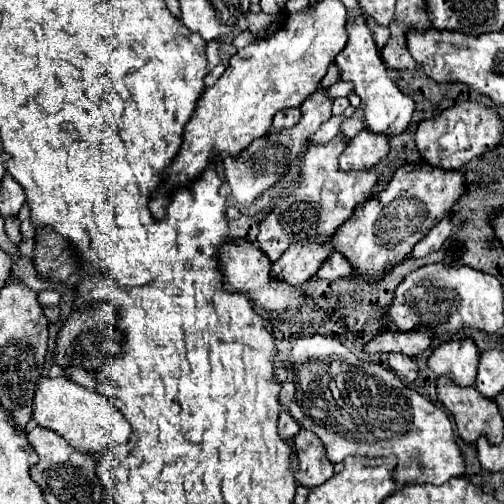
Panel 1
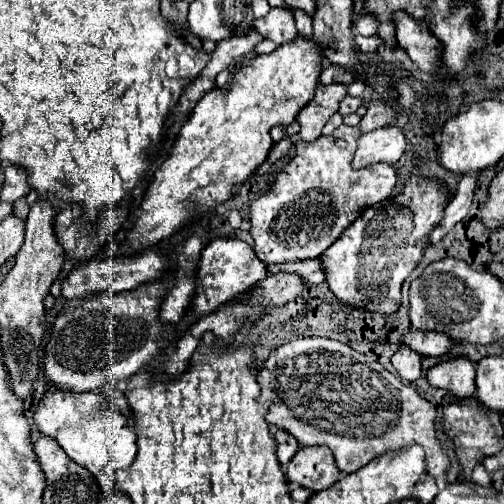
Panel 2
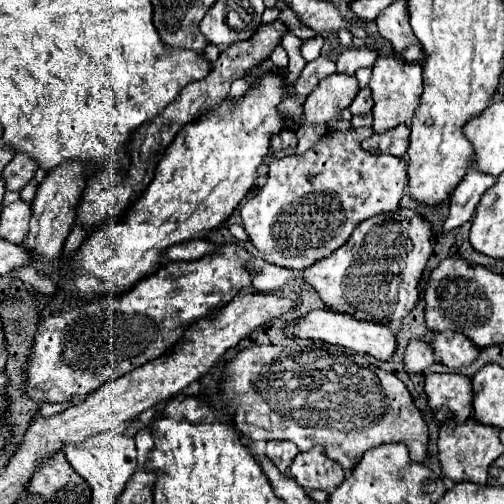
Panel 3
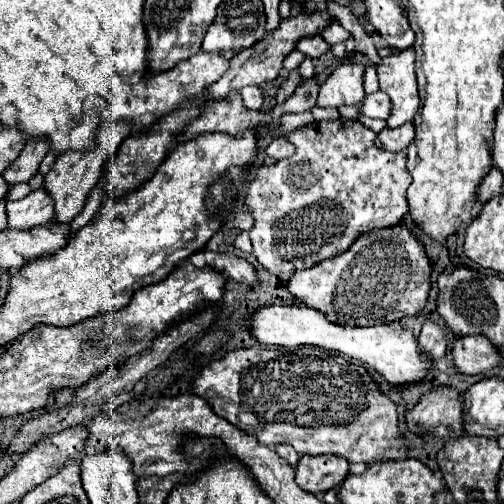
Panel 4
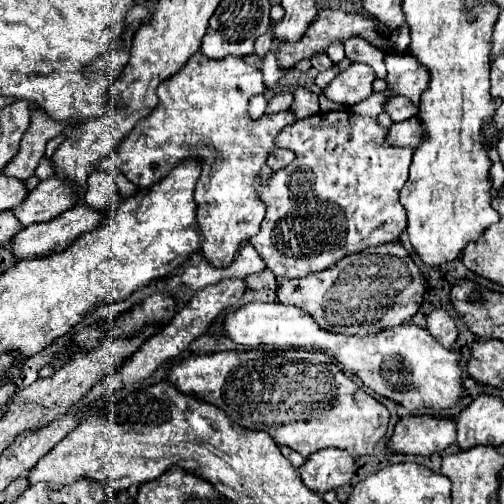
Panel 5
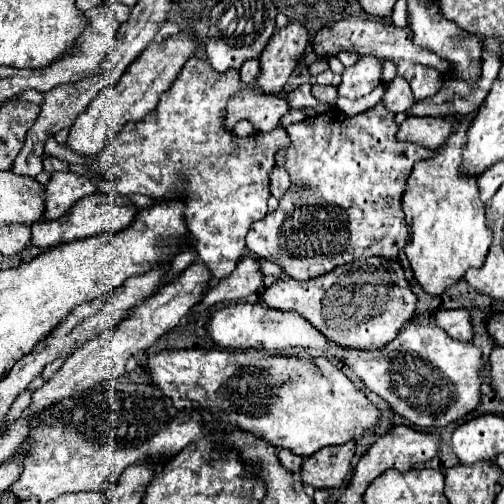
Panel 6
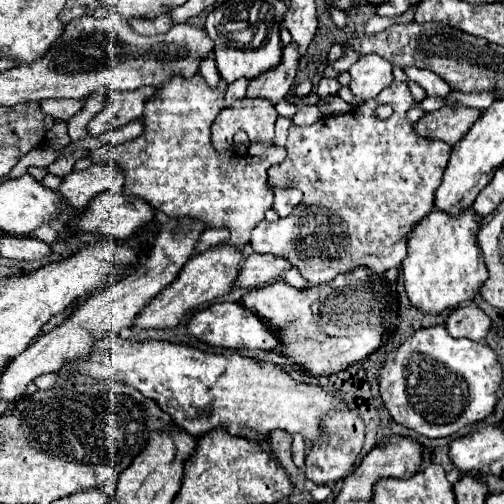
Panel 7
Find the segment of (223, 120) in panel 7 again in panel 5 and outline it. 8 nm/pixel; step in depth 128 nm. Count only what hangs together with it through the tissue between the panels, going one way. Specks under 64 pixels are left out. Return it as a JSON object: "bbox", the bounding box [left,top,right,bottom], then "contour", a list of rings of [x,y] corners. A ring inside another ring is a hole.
{"bbox":[264,92,294,114],"contour":[[[280,92],[280,94],[274,94],[268,104],[266,104],[266,110],[264,114],[278,114],[278,112],[284,112],[292,106],[292,100],[294,96],[290,92]]]}

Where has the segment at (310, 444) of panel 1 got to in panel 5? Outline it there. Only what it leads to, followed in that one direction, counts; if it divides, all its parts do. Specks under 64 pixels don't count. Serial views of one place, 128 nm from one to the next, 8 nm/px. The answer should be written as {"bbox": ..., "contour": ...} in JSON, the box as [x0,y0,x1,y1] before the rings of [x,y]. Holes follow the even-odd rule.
{"bbox":[300,448,356,494],"contour":[[[324,448],[308,456],[308,460],[300,468],[300,476],[310,490],[324,494],[328,490],[350,484],[356,470],[354,464],[356,462],[348,452],[338,448]]]}

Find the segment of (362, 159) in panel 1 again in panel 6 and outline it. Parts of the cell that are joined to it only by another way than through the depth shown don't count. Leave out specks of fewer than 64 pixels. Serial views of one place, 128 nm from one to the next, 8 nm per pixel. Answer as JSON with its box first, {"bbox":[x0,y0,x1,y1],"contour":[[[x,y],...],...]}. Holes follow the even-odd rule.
{"bbox":[398,116,452,150],"contour":[[[410,116],[400,124],[398,140],[404,142],[418,142],[430,150],[440,148],[444,140],[448,140],[448,132],[452,132],[452,124],[448,124],[448,118],[418,118]]]}

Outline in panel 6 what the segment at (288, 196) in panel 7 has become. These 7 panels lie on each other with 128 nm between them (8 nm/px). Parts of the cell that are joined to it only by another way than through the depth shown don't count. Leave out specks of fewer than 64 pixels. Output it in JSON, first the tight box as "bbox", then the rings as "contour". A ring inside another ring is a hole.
{"bbox":[270,166,292,198],"contour":[[[274,166],[270,186],[272,186],[272,196],[274,196],[274,198],[284,196],[284,192],[286,192],[286,190],[292,186],[292,184],[290,184],[290,178],[288,178],[288,174],[286,174],[286,170],[284,170],[284,168]]]}

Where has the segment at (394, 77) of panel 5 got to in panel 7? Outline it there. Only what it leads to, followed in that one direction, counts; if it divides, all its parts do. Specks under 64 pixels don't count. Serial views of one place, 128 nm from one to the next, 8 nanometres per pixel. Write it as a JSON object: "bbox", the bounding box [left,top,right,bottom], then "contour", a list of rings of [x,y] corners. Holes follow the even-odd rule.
{"bbox":[404,66,452,96],"contour":[[[410,66],[410,68],[404,68],[404,72],[408,74],[410,80],[418,82],[428,96],[448,96],[452,90],[448,88],[448,84],[444,80],[440,80],[440,76],[436,76],[434,72],[430,70],[422,70],[422,68],[416,68],[416,66]]]}

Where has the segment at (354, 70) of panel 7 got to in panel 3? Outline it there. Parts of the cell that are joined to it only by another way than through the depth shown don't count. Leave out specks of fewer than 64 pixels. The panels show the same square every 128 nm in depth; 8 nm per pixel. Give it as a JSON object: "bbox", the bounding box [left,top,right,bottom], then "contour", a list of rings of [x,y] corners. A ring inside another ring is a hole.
{"bbox":[302,72,360,126],"contour":[[[334,72],[306,98],[302,126],[328,124],[336,112],[340,114],[344,108],[348,108],[348,104],[352,104],[358,90],[360,86],[356,76]]]}

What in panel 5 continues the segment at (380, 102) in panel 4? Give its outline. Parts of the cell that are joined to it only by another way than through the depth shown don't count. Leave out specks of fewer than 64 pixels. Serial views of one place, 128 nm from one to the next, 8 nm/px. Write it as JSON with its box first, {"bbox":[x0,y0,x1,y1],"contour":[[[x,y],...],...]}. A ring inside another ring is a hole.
{"bbox":[386,96,420,122],"contour":[[[396,96],[396,98],[388,100],[386,112],[394,118],[394,122],[402,122],[402,120],[408,120],[408,118],[416,116],[416,112],[420,112],[420,108],[410,104],[410,100],[406,96]]]}

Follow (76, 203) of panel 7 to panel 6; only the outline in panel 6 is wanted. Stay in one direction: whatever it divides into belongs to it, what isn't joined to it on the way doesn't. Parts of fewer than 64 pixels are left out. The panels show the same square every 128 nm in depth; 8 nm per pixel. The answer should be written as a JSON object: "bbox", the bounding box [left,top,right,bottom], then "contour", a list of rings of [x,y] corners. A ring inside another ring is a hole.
{"bbox":[46,172,98,220],"contour":[[[54,172],[46,184],[46,220],[64,216],[80,198],[98,192],[98,186],[90,176],[78,176],[74,172]]]}

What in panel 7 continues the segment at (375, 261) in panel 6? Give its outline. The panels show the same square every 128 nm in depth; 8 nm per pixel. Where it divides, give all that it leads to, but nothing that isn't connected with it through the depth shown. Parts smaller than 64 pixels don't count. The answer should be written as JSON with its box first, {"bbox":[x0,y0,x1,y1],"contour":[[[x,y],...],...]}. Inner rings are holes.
{"bbox":[240,268,388,376],"contour":[[[356,268],[354,272],[340,274],[336,280],[328,284],[320,284],[308,290],[292,288],[286,282],[272,282],[264,288],[250,290],[242,296],[240,304],[254,314],[258,314],[274,332],[278,334],[280,348],[274,348],[274,352],[288,358],[288,366],[302,370],[310,376],[328,376],[336,374],[350,364],[362,362],[372,352],[376,352],[384,344],[384,326],[382,326],[382,312],[388,302],[388,284],[384,284],[382,276],[370,272],[368,268]]]}

